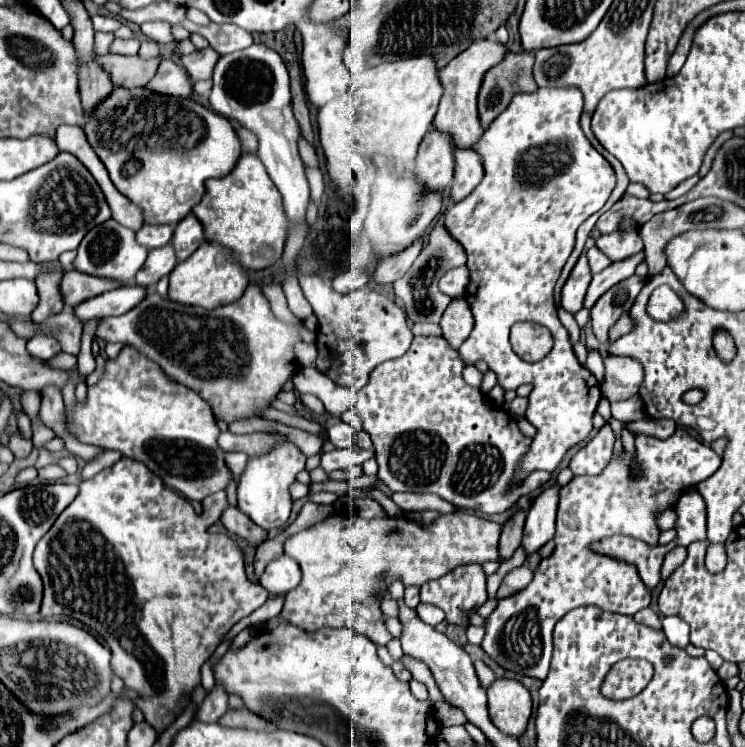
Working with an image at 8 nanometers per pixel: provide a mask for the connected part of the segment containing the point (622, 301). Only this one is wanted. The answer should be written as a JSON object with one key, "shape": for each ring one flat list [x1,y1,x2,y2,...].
{"shape":[[629,277,617,285,613,285,605,295,599,297,599,301,591,309,591,323,597,341,607,341,609,327,631,309,635,303,635,297,639,295,641,287,645,285,643,277]]}

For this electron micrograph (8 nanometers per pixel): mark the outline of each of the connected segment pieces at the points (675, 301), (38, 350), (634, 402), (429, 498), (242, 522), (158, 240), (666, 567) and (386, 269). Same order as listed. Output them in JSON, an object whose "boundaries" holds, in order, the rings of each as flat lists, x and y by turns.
{"boundaries":[[[665,285,657,287,651,293,649,303,647,303,647,313,655,321,673,321,683,311,685,311,685,305,679,299,679,295,671,287,665,287]],[[37,335,37,339,27,341,27,351,29,351,29,355,33,355,37,359,47,361,53,355,57,355,61,351,61,347,57,347,57,341,47,339,45,335]],[[633,395,631,399,625,401,615,401,611,403,611,415,623,423,627,421,635,421,635,419,643,419,645,417,645,409,643,409,643,401,639,395]],[[393,493,391,499,405,511,405,513,415,513,415,511,439,511,439,513,453,513,457,507,451,503,445,503,441,497,431,495,431,493]],[[227,505,227,509,225,509,223,515,221,515,221,521,223,521,223,525,227,527,229,533,235,533,235,535,239,535,239,537,245,537,245,539,249,539,249,541,255,543,255,545,259,545,259,543,267,537,265,529,257,527,243,511,241,511,239,507,235,507,235,505]],[[143,225,137,231,137,239,141,245,153,249,153,247,163,247,171,241,175,227,173,225]],[[675,547,673,551,669,551,665,555,665,561,663,561,663,567,661,567,661,577,667,579,667,575,673,573,673,569,677,569,687,557,687,549,685,547]],[[419,237,409,247,399,251,395,257,393,255,383,257,377,263,377,269,375,269,375,281,377,283,393,283,393,281,397,281,401,275,407,273,407,269,413,265,413,261,417,259,421,249,423,249,423,239]]]}

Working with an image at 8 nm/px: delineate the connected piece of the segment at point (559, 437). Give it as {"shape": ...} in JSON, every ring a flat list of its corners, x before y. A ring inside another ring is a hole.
{"shape":[[541,87,535,93,515,95,509,107,489,125,475,145,483,159,483,181,445,215,445,229,465,247,471,277,465,299,475,317,475,327,459,347,463,361,467,365,473,365,479,359,485,361,497,373,501,387,519,387,523,383,533,385,525,417,537,427,537,435,533,437,529,453,519,463,517,479,523,479,535,469,553,471,569,447,583,443,593,429,591,419,601,399,597,379,575,359,573,343,557,317,553,301,555,283,575,247,577,227,589,215,597,213,615,189,613,167,607,163,607,159,603,159,601,153,597,153,597,149,581,131,581,111,583,95,577,87],[517,321,531,321,551,331,555,345,547,357,537,363,527,363,513,353,509,345,509,329]]}

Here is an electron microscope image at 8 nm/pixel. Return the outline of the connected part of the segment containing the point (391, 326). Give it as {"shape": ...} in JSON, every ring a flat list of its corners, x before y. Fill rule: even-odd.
{"shape":[[305,271,299,273,299,283,303,295,313,307,313,313,319,319,319,333,323,335,317,337,319,339,317,369,335,383,361,389,367,383,369,373,377,365,395,359,409,349,409,343,413,341,413,333,407,325,405,309,401,309,395,301,369,289,359,289,341,295,333,291,331,283,327,283,323,277]]}

